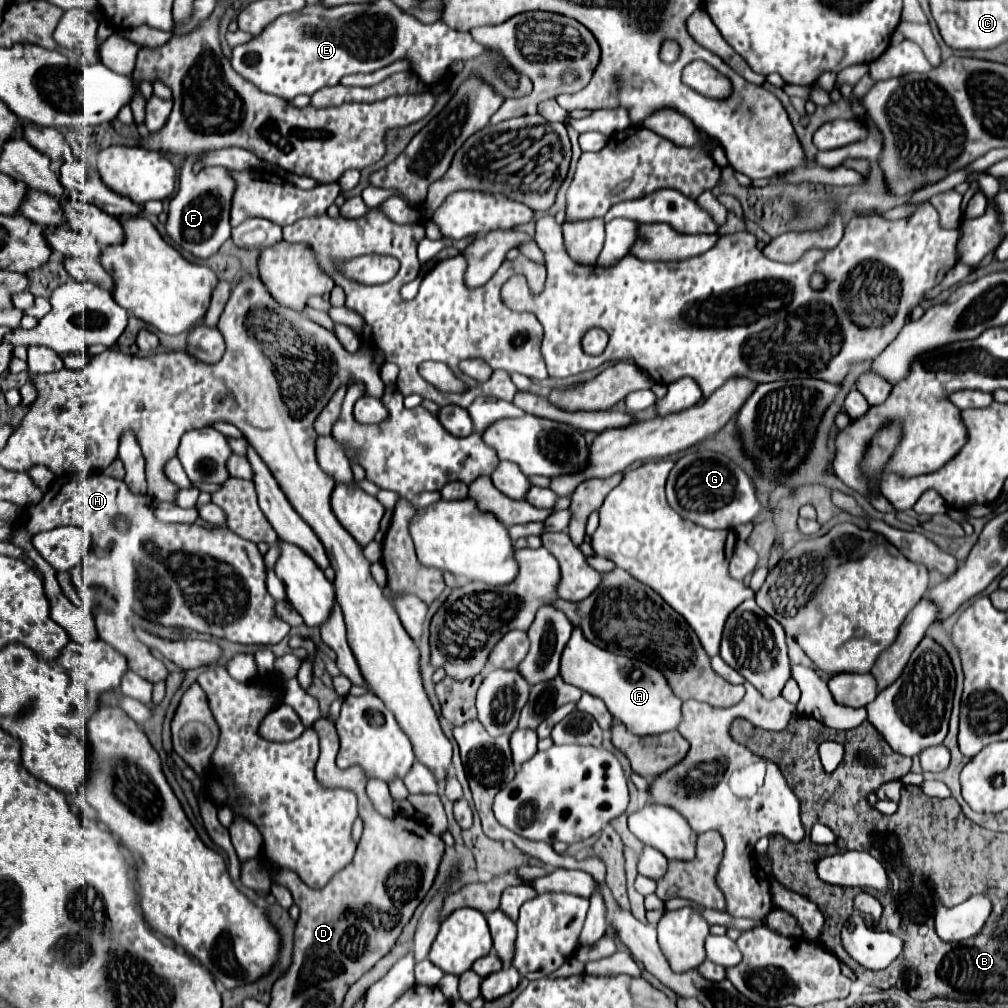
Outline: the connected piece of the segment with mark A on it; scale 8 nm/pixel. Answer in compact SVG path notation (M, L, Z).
M579 626L573 628L571 640L567 642L561 656L561 678L563 682L577 686L591 696L597 696L605 702L607 710L615 720L627 726L629 732L637 736L661 734L667 730L677 730L681 718L681 700L671 694L667 680L659 670L647 666L645 662L631 660L627 656L611 654L595 644L591 644Z

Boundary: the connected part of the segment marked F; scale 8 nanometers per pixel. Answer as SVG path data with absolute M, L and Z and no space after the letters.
M187 156L179 188L169 202L169 216L165 224L167 236L175 242L175 246L191 252L195 258L211 258L221 244L225 242L225 224L229 224L229 208L231 208L231 194L235 190L235 182L231 182L225 168L213 166L205 168L199 174L193 174L195 156Z

